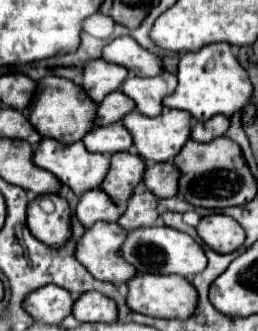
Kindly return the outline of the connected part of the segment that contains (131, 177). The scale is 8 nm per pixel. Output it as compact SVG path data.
M116 153L112 155L112 167L106 175L102 189L112 197L116 203L126 203L132 197L132 191L138 183L144 181L146 163L142 157L132 153Z

